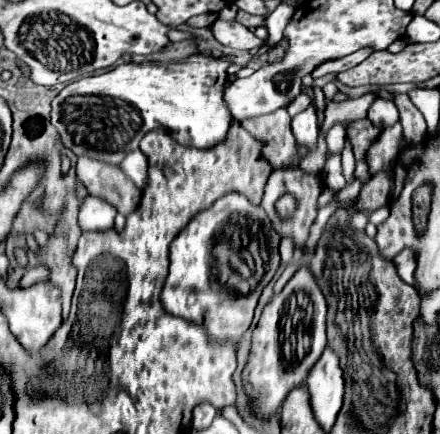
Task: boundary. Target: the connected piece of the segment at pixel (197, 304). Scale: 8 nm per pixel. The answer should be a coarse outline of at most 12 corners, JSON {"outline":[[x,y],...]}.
{"outline":[[229,193],[171,241],[161,305],[201,323],[213,343],[239,347],[265,286],[225,295],[209,279],[217,229],[247,197]]}

